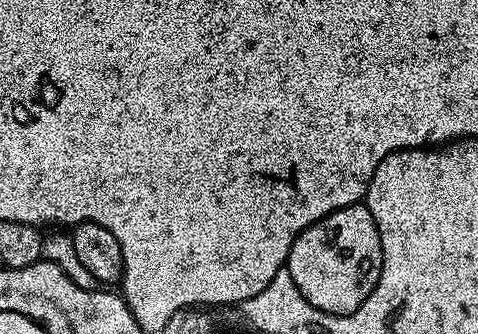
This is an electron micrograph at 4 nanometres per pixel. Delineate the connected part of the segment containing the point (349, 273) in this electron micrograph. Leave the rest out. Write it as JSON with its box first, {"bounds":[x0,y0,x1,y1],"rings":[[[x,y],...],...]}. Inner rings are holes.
{"bounds":[286,204,383,314],"rings":[[[365,204],[335,210],[295,237],[286,270],[301,296],[327,314],[352,314],[373,293],[381,276],[383,253],[377,224]]]}

